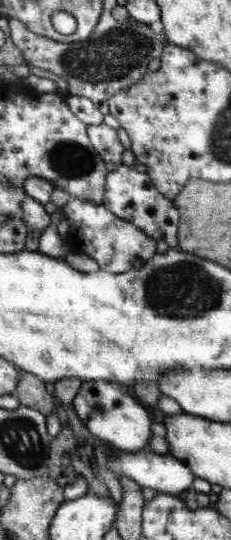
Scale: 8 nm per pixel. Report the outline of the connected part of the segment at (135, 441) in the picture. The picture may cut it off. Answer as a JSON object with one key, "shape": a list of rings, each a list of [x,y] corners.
{"shape":[[[84,381],[72,405],[76,416],[84,422],[92,435],[106,445],[115,446],[122,453],[138,453],[144,450],[152,437],[150,413],[136,399],[118,391],[112,382]]]}

